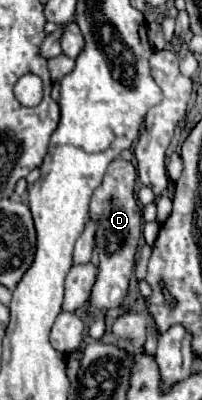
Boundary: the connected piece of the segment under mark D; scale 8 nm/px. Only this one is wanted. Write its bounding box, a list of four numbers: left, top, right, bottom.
[89,158,143,314]

